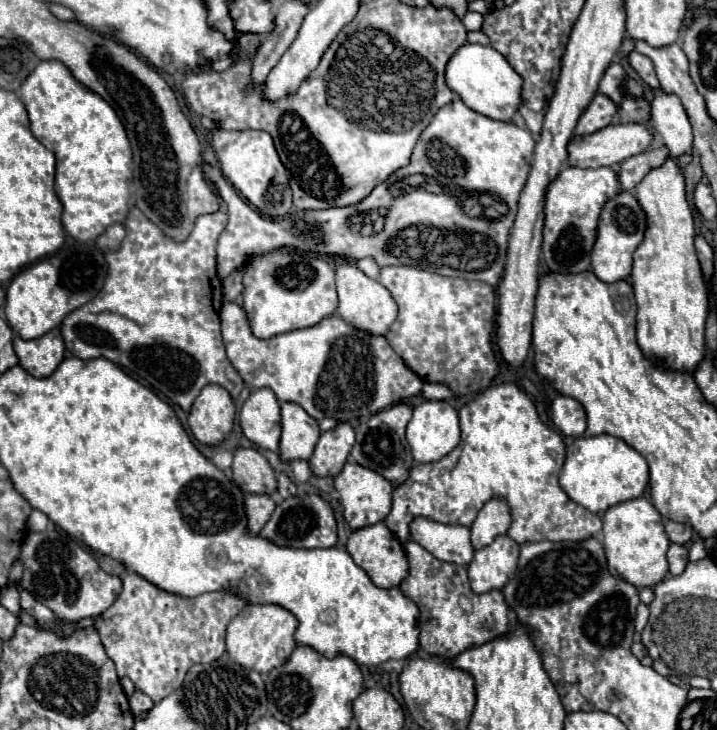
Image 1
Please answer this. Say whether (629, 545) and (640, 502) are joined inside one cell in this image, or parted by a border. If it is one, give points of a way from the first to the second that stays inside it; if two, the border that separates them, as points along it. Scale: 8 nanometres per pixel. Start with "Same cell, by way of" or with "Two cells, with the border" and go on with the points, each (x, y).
Same cell, by way of (636, 532), (631, 507)

